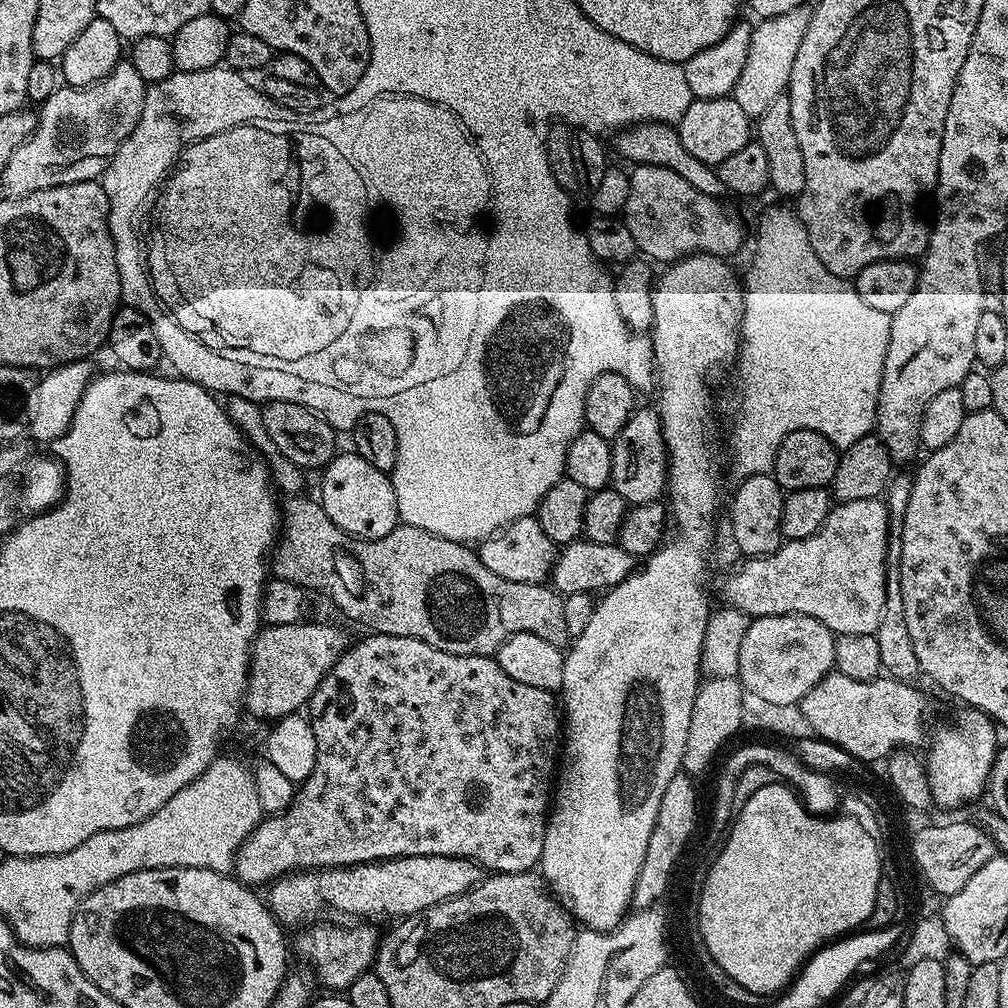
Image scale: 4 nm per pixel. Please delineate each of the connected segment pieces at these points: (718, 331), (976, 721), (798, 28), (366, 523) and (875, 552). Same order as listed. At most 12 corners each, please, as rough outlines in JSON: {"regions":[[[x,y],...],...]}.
{"regions":[[[742,280],[652,289],[676,524],[562,670],[538,871],[585,929],[629,915],[702,683],[720,500],[712,384]],[[969,707],[927,745],[937,809],[985,795],[997,725]],[[812,8],[765,16],[731,97],[750,118],[785,95]],[[355,450],[333,456],[318,493],[357,540],[401,523],[391,475]],[[837,503],[745,559],[725,605],[876,635],[888,506]]]}

